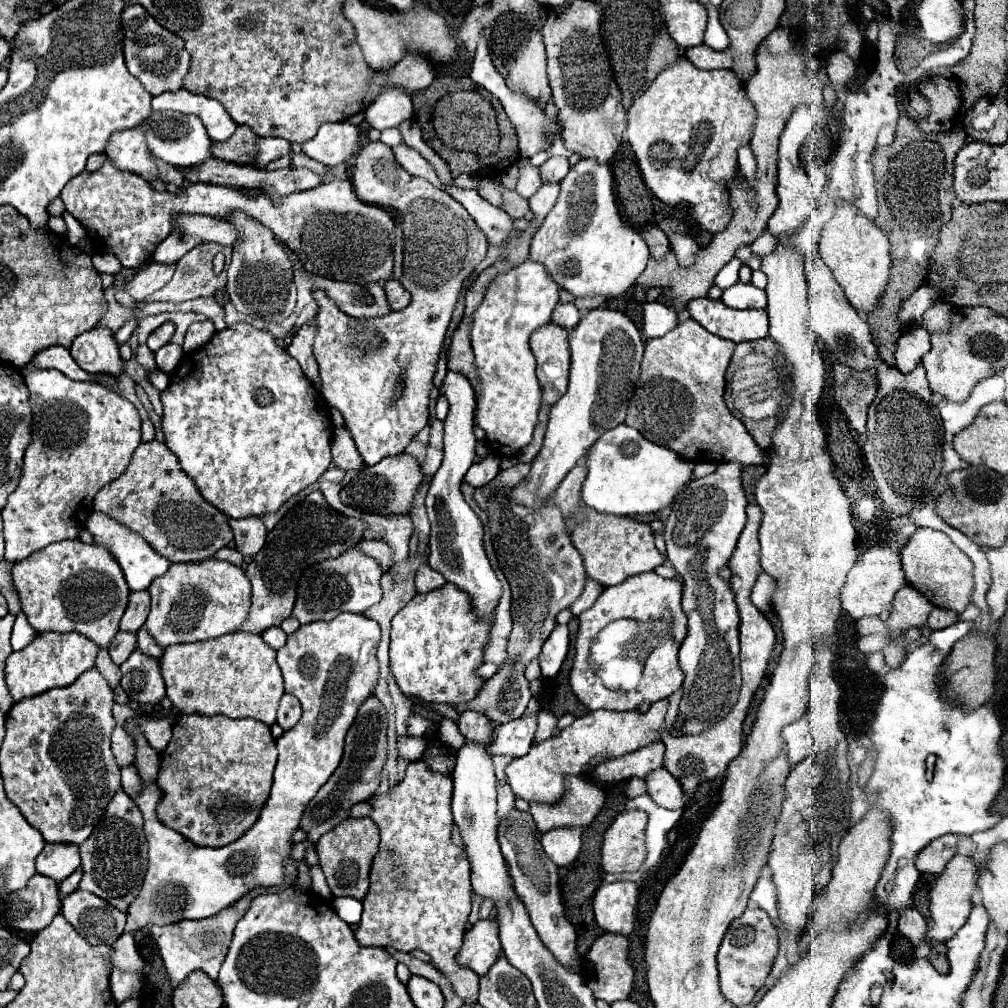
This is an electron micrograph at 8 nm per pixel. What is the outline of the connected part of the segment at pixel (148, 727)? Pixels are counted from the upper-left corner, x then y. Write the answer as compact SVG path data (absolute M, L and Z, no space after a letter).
M138 718L138 724L140 724L140 732L146 736L146 740L154 750L160 752L166 748L166 744L172 738L172 726L174 726L172 718L160 718L160 720Z

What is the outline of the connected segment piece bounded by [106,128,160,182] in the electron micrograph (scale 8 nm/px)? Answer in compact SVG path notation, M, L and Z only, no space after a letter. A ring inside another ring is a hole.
M138 128L114 132L106 146L106 156L112 158L118 168L134 172L148 182L160 178L150 152L146 152L146 140L142 140L142 132L138 132Z

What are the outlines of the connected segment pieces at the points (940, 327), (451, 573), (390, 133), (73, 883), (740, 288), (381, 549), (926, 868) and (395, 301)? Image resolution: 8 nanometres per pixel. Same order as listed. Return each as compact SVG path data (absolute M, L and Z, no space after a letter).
M948 302L934 304L924 312L920 326L928 332L946 332L950 328L950 314L952 306Z
M450 370L442 382L442 388L444 388L444 394L450 402L450 412L448 412L448 418L444 420L444 452L446 452L446 456L444 456L440 470L434 474L430 488L428 488L428 496L426 496L426 510L428 510L430 524L432 524L432 534L430 534L430 544L428 544L428 564L432 570L442 572L448 582L456 584L458 588L462 588L464 592L470 594L478 616L488 616L498 606L502 586L500 586L500 582L486 558L486 552L484 552L482 520L468 506L468 502L464 500L464 496L460 492L464 474L476 460L476 450L474 450L478 444L478 440L474 436L476 396L474 396L474 388L470 386L466 376L462 376L458 372L450 372Z
M386 128L386 132L380 134L380 142L384 142L386 146L398 146L402 144L402 134L398 128Z
M78 868L76 872L72 872L70 878L66 878L64 882L60 882L60 896L68 896L68 894L72 894L74 890L78 890L80 878L82 878L82 870Z
M734 284L728 288L728 306L730 308L766 308L766 292L752 284Z
M360 540L356 548L364 554L370 554L374 560L378 560L378 564L382 564L384 570L392 566L392 550L382 540Z
M954 834L940 836L938 840L930 842L926 850L918 854L918 870L926 874L936 874L936 876L942 874L948 860L956 854L956 848L958 848L958 836Z
M386 280L382 286L392 310L404 310L410 304L410 294L402 288L398 280Z

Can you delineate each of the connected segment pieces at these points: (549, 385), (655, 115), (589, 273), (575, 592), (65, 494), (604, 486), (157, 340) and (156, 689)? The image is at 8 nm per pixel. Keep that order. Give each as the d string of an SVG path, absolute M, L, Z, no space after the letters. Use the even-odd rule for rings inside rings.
M548 322L530 336L530 348L536 356L536 376L542 386L542 402L554 406L568 390L568 332L562 326Z
M682 58L660 72L654 84L650 84L650 88L630 106L626 138L636 154L638 168L656 198L672 208L690 206L688 220L714 234L730 222L732 208L728 206L728 190L732 176L736 176L736 152L740 144L750 142L752 124L754 108L750 108L750 100L746 100L744 86L734 80L734 72L700 70L690 60Z
M582 158L576 166L570 168L568 176L560 182L562 190L558 196L556 206L552 212L544 218L540 230L532 238L530 246L530 260L540 262L546 266L554 282L572 292L574 296L594 296L594 294L604 294L604 296L620 296L632 284L636 278L642 274L648 262L648 244L644 238L632 228L622 222L616 198L614 198L614 176L608 164L600 164L594 158Z
M500 488L500 490L494 490L488 496L486 514L488 514L492 544L494 544L494 550L496 550L500 570L504 572L504 576L508 578L508 584L512 588L512 624L514 626L512 626L512 634L508 638L508 658L506 658L506 662L484 684L482 692L466 708L488 716L494 724L506 724L510 720L520 718L526 712L526 706L532 698L532 692L530 692L530 682L524 678L524 670L526 670L530 660L538 658L544 640L554 630L556 614L560 610L568 608L582 594L584 584L586 584L586 570L584 570L580 552L574 548L574 544L570 540L562 510L556 504L546 502L546 504L542 504L540 510L532 510L532 508L526 508L524 504L516 504L510 498L510 488Z
M32 370L24 374L24 382L32 404L32 442L24 452L18 488L8 496L2 510L6 538L4 558L8 562L20 562L52 542L78 538L84 530L86 518L92 514L92 500L96 492L126 472L134 450L142 442L142 420L136 406L120 394L110 392L106 386L74 382L58 370Z
M626 424L602 434L586 458L590 472L582 486L582 500L598 512L616 516L650 514L670 506L678 490L690 484L696 466L674 450L646 440L636 428Z
M166 322L166 324L162 324L160 328L156 328L156 330L150 334L150 338L148 338L146 344L148 344L148 348L150 348L152 352L156 352L158 348L162 348L164 344L170 342L172 334L174 334L174 324L172 324L172 322Z
M134 650L130 658L120 666L120 670L120 684L128 698L140 704L158 704L166 696L158 660L150 660L148 656L142 656L138 650Z

